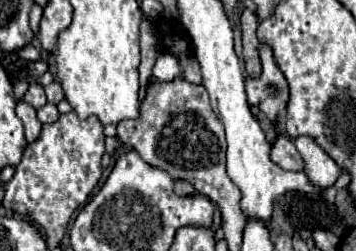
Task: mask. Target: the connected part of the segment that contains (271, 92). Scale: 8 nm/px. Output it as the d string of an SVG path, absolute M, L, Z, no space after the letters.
M267 43L259 45L261 51L261 63L263 63L263 75L259 79L245 79L247 89L247 101L251 105L257 105L273 123L279 121L279 115L285 113L285 105L289 99L287 91L287 79L283 79L283 73L279 71L271 47Z

